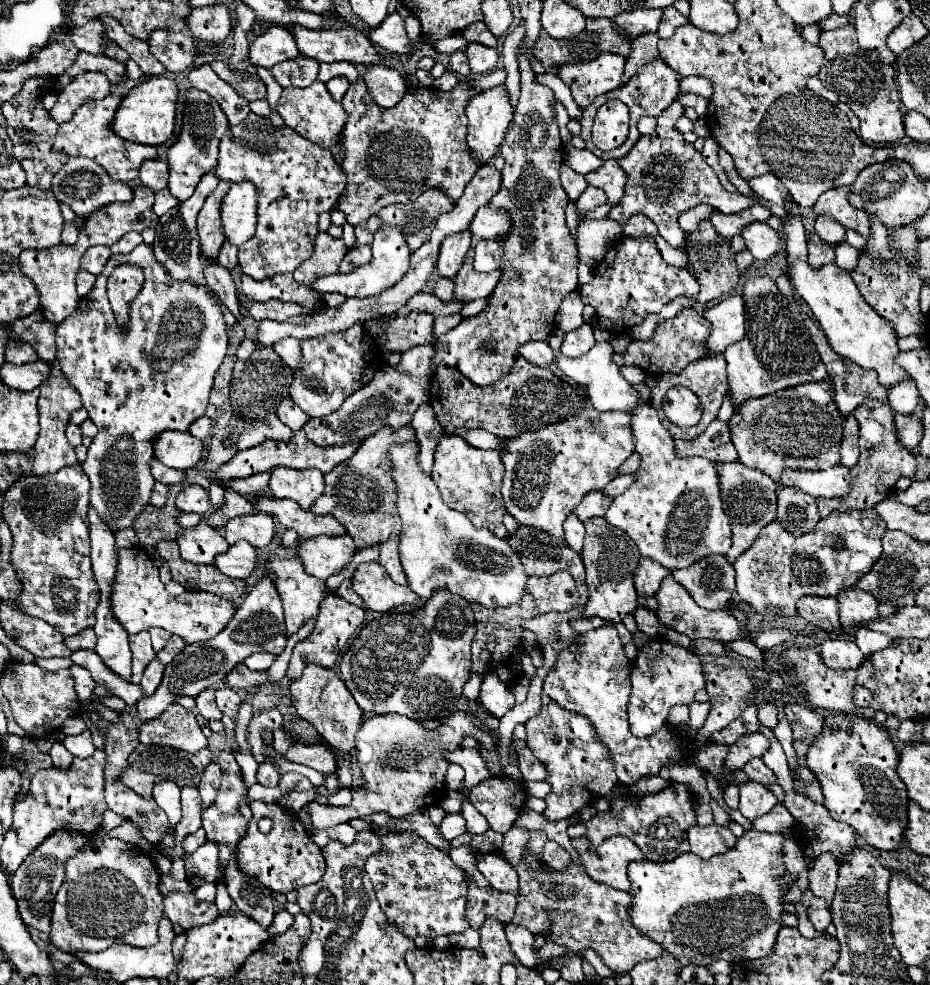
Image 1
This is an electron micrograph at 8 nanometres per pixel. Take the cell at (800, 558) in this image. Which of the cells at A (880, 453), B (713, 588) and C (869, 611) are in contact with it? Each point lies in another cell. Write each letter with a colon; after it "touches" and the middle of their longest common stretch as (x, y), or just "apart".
A: touches (847, 510)
B: touches (735, 580)
C: touches (846, 589)

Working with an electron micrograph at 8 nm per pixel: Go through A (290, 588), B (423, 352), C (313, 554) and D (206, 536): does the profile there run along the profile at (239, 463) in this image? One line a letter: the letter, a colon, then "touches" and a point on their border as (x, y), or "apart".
A: apart
B: touches (328, 445)
C: apart
D: apart

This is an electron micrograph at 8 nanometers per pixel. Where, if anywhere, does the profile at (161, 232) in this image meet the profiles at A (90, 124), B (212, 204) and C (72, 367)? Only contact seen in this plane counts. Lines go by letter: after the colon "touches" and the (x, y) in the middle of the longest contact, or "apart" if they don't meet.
A: apart
B: touches (198, 214)
C: touches (169, 273)

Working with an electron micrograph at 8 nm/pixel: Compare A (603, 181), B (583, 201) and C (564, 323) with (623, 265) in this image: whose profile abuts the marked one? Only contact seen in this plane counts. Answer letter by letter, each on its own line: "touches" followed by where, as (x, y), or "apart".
A: apart
B: apart
C: touches (580, 297)

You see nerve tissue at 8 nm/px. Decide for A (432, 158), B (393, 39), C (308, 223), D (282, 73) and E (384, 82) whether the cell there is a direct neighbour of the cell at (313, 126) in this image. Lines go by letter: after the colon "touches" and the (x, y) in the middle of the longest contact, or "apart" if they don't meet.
A: touches (340, 132)
B: apart
C: touches (313, 142)
D: touches (300, 87)
E: apart

